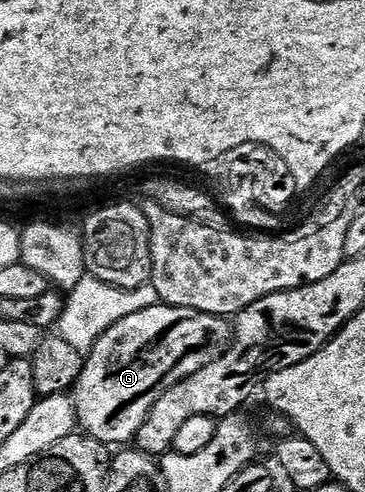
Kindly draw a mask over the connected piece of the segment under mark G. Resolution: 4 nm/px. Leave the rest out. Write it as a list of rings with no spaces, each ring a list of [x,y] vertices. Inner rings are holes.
[[[157,305],[154,307],[140,309],[139,312],[132,313],[131,316],[124,317],[123,320],[116,321],[114,325],[107,329],[96,341],[90,353],[85,356],[82,372],[77,381],[74,382],[72,388],[72,398],[74,400],[74,408],[78,414],[78,427],[85,434],[91,435],[93,439],[99,439],[101,443],[107,445],[115,445],[114,443],[122,443],[118,445],[126,445],[129,441],[137,440],[140,425],[144,425],[144,421],[148,417],[148,413],[152,413],[152,405],[156,405],[156,401],[160,401],[160,397],[168,389],[172,389],[180,381],[184,381],[188,377],[192,377],[192,373],[200,373],[200,369],[204,369],[208,365],[212,365],[212,361],[216,361],[226,348],[232,342],[232,327],[223,316],[213,315],[212,313],[200,313],[196,309],[184,309],[183,307],[167,307],[165,305]]]

